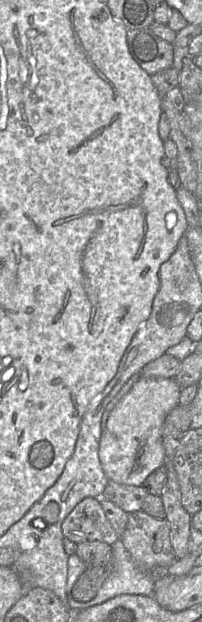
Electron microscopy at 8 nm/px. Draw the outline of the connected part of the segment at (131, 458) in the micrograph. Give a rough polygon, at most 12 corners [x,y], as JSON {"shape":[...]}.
{"shape":[[141,377],[99,444],[109,481],[142,486],[165,464],[174,378]]}

